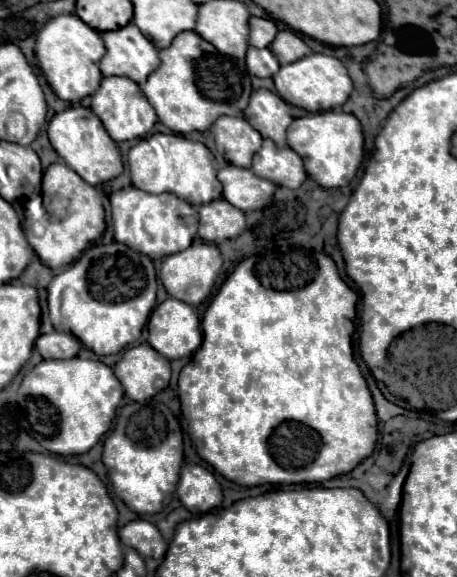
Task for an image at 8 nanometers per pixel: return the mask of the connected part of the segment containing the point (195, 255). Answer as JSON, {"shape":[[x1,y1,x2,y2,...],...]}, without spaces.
{"shape":[[194,242,190,248,178,254,170,254,164,258,162,268,160,268,160,280,168,292,168,296,178,298,186,304,198,306,208,298,212,292,214,280,222,268,222,254,216,244,206,244,206,242]]}

